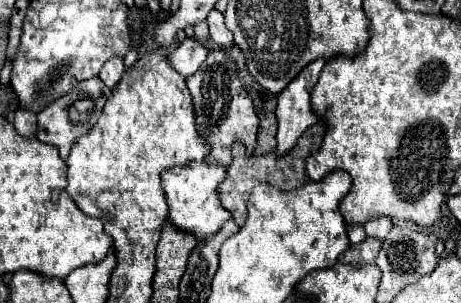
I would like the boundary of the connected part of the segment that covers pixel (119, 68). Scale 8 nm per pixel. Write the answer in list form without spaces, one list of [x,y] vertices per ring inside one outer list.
[[[114,57],[110,61],[106,61],[106,65],[102,67],[100,71],[100,79],[104,81],[104,85],[108,89],[116,89],[118,81],[122,79],[122,73],[124,73],[124,63],[120,57]]]

